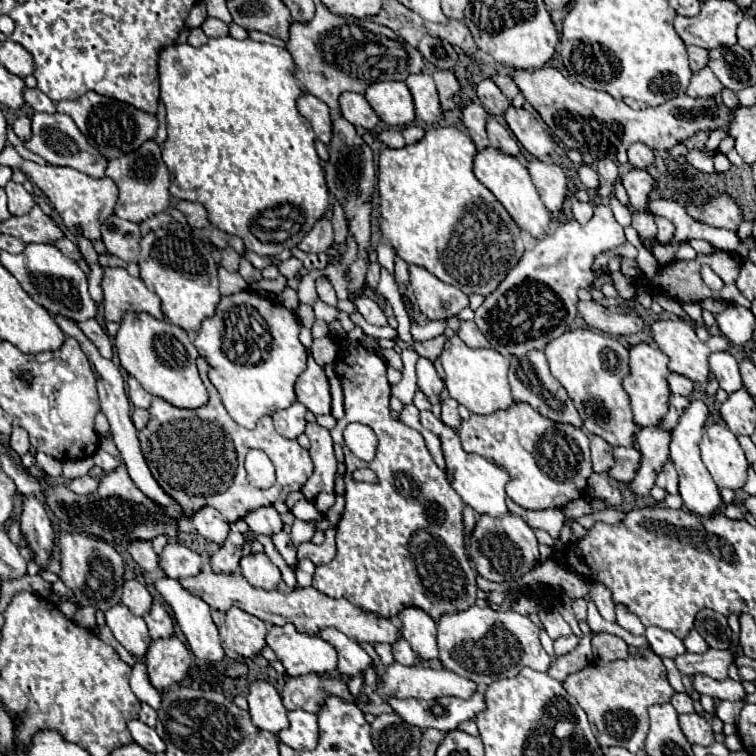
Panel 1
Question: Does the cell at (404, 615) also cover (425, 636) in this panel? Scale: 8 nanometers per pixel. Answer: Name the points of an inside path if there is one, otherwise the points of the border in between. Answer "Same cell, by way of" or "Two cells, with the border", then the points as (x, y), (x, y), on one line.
Same cell, by way of (414, 627)

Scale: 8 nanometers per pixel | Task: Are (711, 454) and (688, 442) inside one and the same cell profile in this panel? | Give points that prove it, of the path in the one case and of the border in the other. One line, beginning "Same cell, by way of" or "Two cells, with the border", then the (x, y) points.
Two cells, with the border (709, 423), (705, 427), (699, 447), (702, 462), (706, 465), (710, 476), (719, 486), (719, 489)

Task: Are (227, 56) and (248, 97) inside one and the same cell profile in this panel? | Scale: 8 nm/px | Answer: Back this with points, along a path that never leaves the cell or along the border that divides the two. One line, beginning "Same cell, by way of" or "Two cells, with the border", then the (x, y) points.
Same cell, by way of (237, 77)

